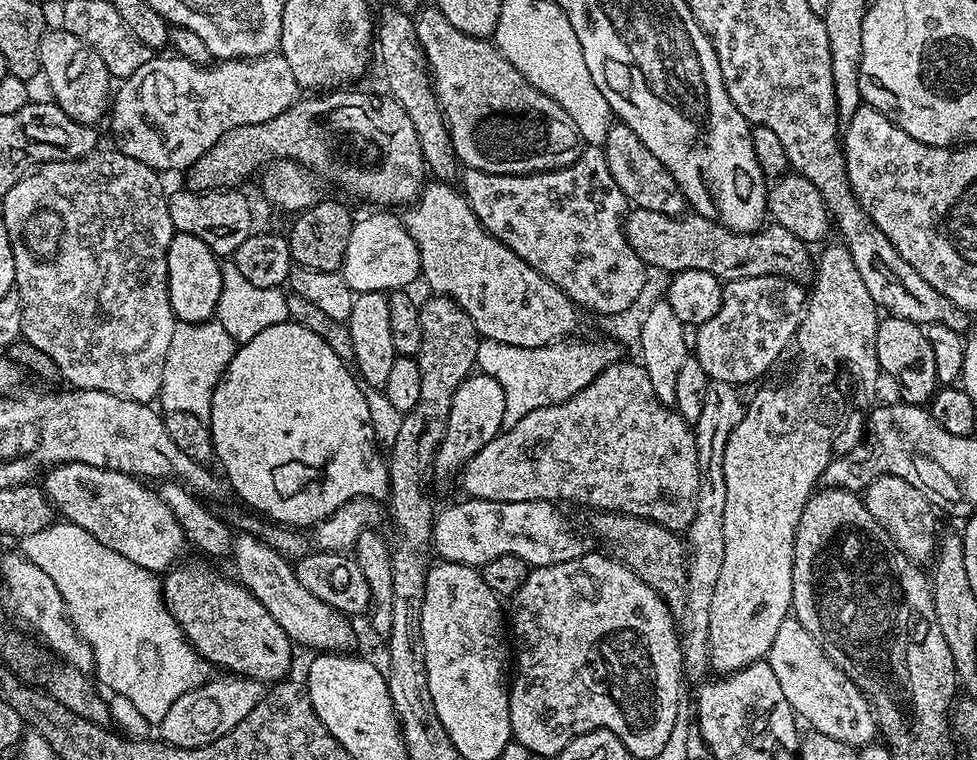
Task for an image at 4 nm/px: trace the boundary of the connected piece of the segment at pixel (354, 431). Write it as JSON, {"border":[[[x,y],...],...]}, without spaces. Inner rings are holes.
{"border":[[[285,322],[278,326],[270,326],[267,330],[262,330],[262,334],[257,334],[255,338],[250,338],[245,344],[237,347],[232,361],[228,364],[228,369],[222,374],[222,378],[214,390],[210,427],[216,451],[215,459],[218,464],[220,460],[221,466],[224,467],[223,475],[226,477],[227,487],[231,491],[233,488],[245,500],[243,503],[253,513],[280,526],[291,526],[297,530],[304,530],[307,529],[307,524],[315,525],[330,514],[334,514],[334,510],[341,508],[347,500],[360,498],[360,488],[365,488],[368,492],[378,490],[383,493],[388,486],[388,466],[384,460],[380,462],[376,460],[376,455],[381,453],[381,449],[376,444],[376,432],[371,428],[372,408],[368,405],[367,398],[364,397],[365,389],[362,387],[361,381],[354,375],[353,369],[349,365],[349,369],[344,365],[343,358],[314,329],[307,328],[304,324],[292,323]]]}

